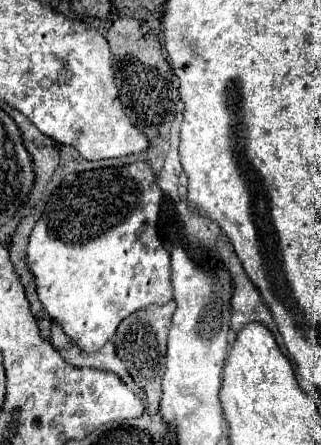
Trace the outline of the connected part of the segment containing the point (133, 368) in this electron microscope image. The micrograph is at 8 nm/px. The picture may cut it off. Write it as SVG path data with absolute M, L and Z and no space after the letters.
M167 302L163 306L147 306L145 310L139 310L125 318L115 334L115 348L117 356L127 366L131 378L135 384L143 390L147 398L147 410L149 414L155 414L161 400L161 380L165 374L165 346L167 346L167 332L171 328L171 316L175 310L175 302Z

